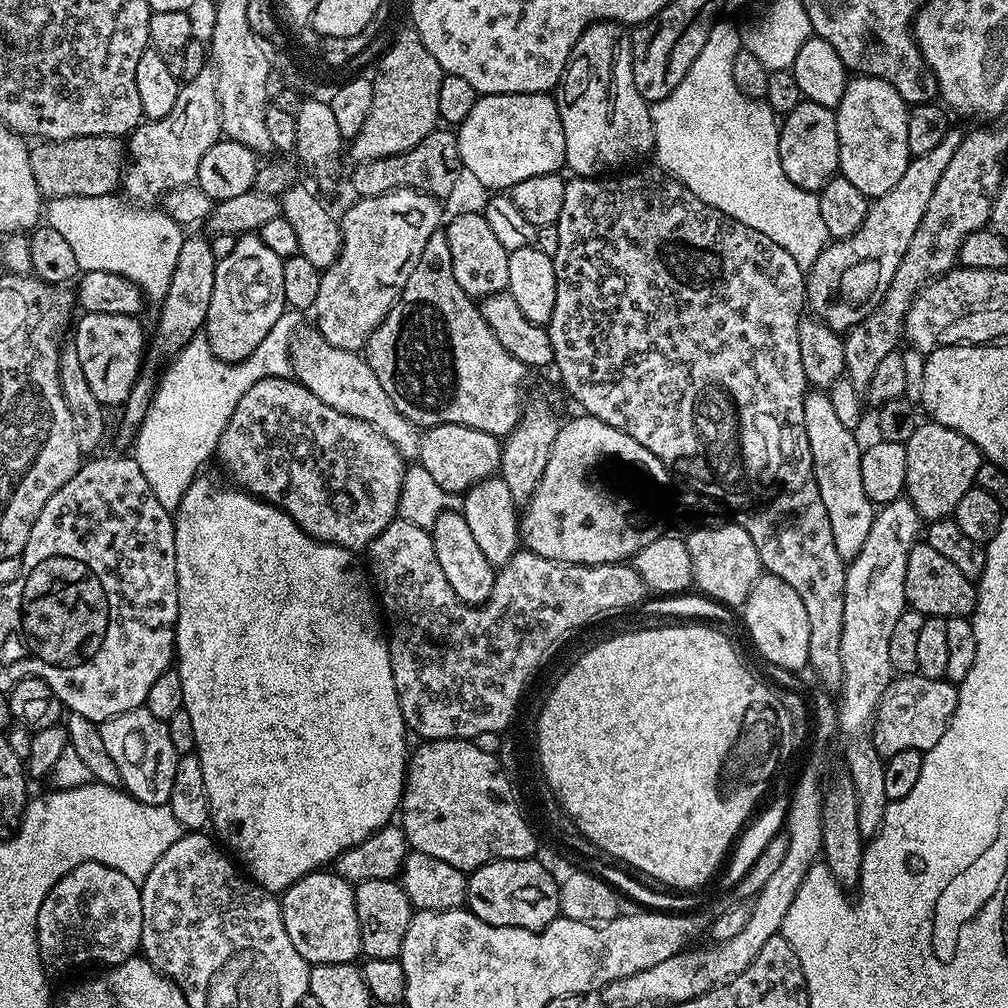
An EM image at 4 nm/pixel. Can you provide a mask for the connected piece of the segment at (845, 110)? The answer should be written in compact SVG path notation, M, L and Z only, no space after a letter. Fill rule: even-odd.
M853 75L849 79L842 102L834 109L836 129L840 139L840 166L842 175L854 184L862 193L871 194L879 184L887 185L890 178L896 178L902 171L900 148L892 144L887 148L884 144L872 140L867 144L860 140L856 144L856 160L852 160L852 139L855 136L897 136L903 138L907 126L904 125L904 113L910 105L901 98L892 84L880 80L877 76Z

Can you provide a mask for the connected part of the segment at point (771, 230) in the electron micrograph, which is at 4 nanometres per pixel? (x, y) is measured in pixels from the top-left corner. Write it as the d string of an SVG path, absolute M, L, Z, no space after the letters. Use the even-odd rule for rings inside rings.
M723 18L717 19L713 23L710 34L706 38L706 46L702 46L702 50L698 54L698 58L694 58L694 62L690 66L690 70L686 72L682 78L682 82L678 82L678 86L666 98L655 101L651 105L650 111L652 113L652 142L654 145L654 157L661 164L663 171L671 176L674 180L679 180L681 184L690 189L694 194L698 194L698 198L702 198L702 202L706 202L710 206L714 206L718 210L722 210L722 214L726 214L730 218L734 218L738 222L742 222L746 226L750 226L750 230L758 230L758 234L762 234L766 238L770 238L770 242L782 242L782 232L786 232L784 244L790 244L790 234L796 232L796 224L798 228L802 228L802 224L808 222L816 222L818 220L796 220L796 216L812 216L816 218L814 212L819 209L819 202L817 200L817 193L807 192L798 186L794 186L794 182L790 182L790 178L786 178L786 170L782 170L782 158L778 150L778 142L780 141L780 130L778 127L778 120L775 115L767 107L764 107L757 101L750 100L744 96L742 90L738 88L734 80L734 60L742 50L742 32L741 29L736 29L734 25L727 24Z

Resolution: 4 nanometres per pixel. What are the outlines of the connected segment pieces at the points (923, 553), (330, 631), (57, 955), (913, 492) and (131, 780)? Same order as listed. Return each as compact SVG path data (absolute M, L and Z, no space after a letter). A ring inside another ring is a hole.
M926 542L912 544L908 550L908 561L905 570L905 598L915 611L924 613L925 617L954 616L971 617L976 611L978 588L973 577L962 574L954 562L942 558Z
M203 474L197 475L180 500L180 507L174 513L174 523L178 582L174 656L178 661L184 690L184 708L192 718L195 751L200 757L202 774L206 778L210 820L213 825L216 823L217 830L224 835L225 842L229 844L227 847L241 861L244 859L248 863L247 871L251 879L267 892L280 894L296 880L301 880L307 872L331 865L344 849L352 848L367 836L374 835L393 819L395 812L397 815L401 807L406 787L406 725L396 693L390 644L386 639L385 629L384 632L380 629L380 620L376 617L378 600L374 595L369 573L363 563L360 565L356 561L357 553L353 549L309 535L284 508L256 494L219 488Z
M96 860L66 873L42 902L36 919L41 957L49 965L80 968L83 964L115 966L137 955L142 938L141 885Z
M935 422L917 423L912 437L906 441L908 450L908 482L906 496L912 499L916 512L925 516L925 521L942 520L956 511L962 494L976 484L976 475L982 463L981 445L974 443L960 432Z
M143 706L101 723L99 729L102 743L106 746L106 752L110 754L110 758L120 775L123 791L133 796L135 800L141 800L143 804L149 806L167 805L172 798L172 787L174 786L174 774L176 773L176 761L178 759L178 753L174 750L174 742L170 736L167 723Z

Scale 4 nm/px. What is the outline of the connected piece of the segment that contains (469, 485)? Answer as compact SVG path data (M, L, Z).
M440 423L429 427L427 432L420 444L420 460L424 463L421 465L442 490L453 494L467 493L499 469L502 444L497 437L461 424Z

